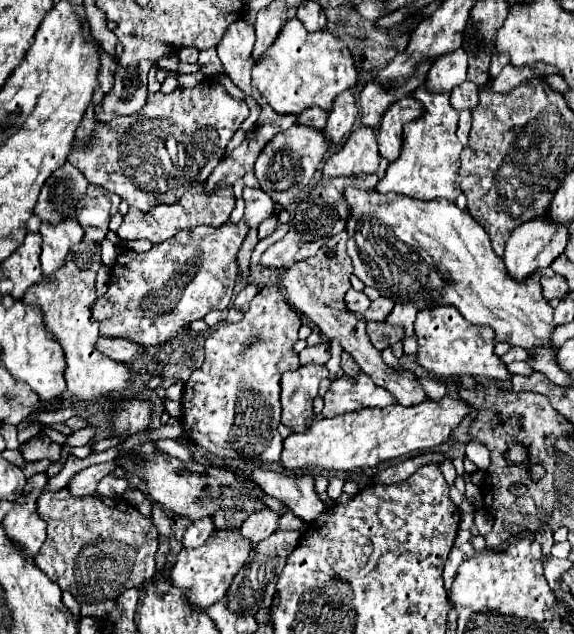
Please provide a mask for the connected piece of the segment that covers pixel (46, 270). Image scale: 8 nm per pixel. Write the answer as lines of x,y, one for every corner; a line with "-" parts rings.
63,219
63,223
57,223
55,227
51,227
51,223
41,223
39,233
43,237
43,253
41,253
43,275
51,275
59,267
63,267
69,247
73,243
81,243
83,239
83,229
77,219

